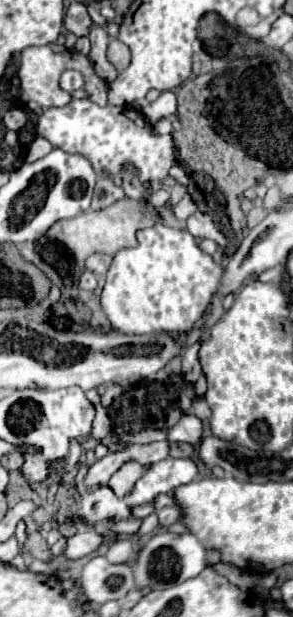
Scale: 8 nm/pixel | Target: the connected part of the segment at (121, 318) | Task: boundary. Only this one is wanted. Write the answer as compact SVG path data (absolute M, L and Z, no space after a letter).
M162 223L142 229L138 245L122 249L106 273L102 309L112 329L124 335L186 333L208 309L222 277L222 265L204 253L188 229L172 229Z

